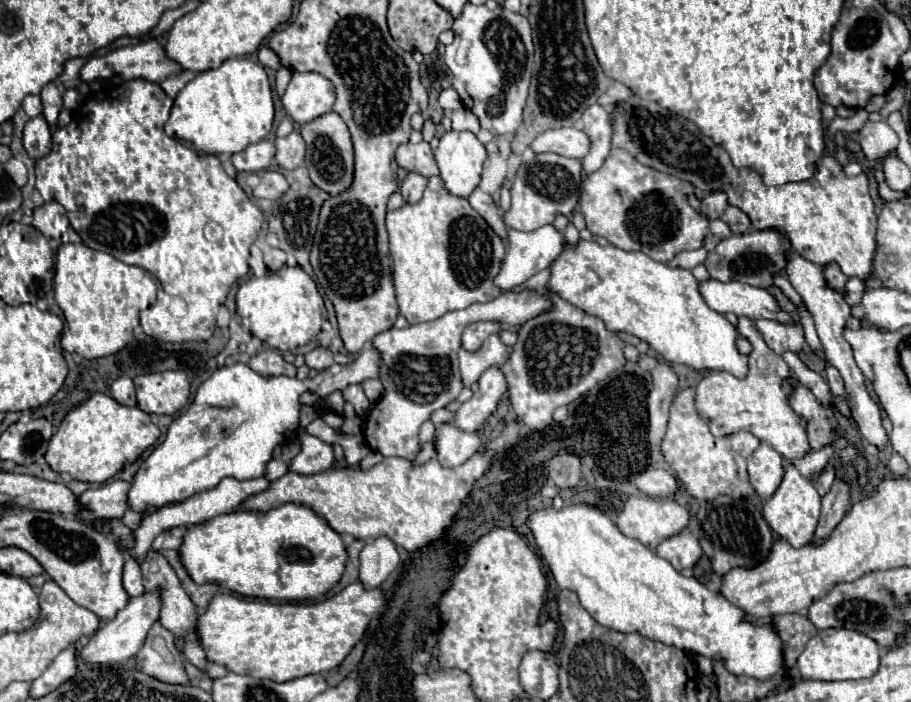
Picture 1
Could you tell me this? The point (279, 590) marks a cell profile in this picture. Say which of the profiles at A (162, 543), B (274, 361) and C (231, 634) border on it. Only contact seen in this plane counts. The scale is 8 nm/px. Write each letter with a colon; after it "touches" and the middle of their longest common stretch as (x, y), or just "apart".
A: touches (182, 537)
B: apart
C: touches (295, 600)

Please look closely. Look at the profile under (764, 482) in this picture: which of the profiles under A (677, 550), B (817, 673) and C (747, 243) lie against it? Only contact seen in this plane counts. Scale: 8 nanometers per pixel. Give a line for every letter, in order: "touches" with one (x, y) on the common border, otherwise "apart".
A: apart
B: apart
C: apart

